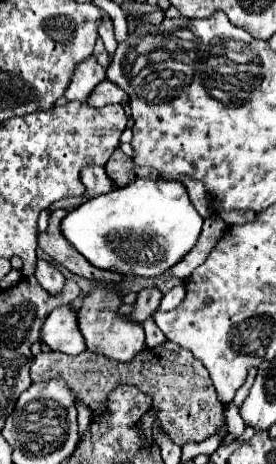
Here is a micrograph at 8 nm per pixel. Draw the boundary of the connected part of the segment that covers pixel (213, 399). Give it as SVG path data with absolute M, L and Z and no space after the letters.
M165 342L161 346L155 346L153 350L145 348L141 350L141 354L137 354L137 358L125 364L101 358L89 350L77 356L69 356L63 352L41 352L31 364L31 380L45 382L51 378L63 378L75 398L91 408L93 416L103 416L109 412L107 398L111 390L121 384L137 386L143 394L153 398L155 420L159 420L161 432L165 432L177 446L189 442L203 442L205 438L213 436L223 424L223 404L217 398L217 392L205 366L197 362L189 350L167 346L175 344Z

